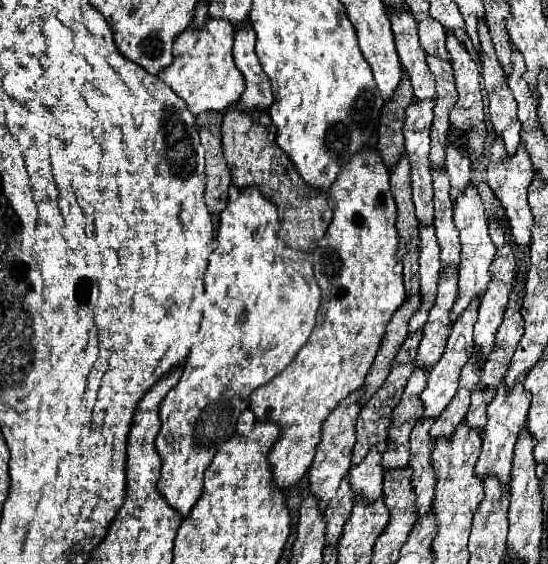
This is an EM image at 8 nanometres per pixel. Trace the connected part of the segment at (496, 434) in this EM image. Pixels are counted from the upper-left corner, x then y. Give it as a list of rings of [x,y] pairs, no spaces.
[[[516,380],[514,388],[506,388],[506,384],[502,382],[498,386],[498,394],[496,398],[490,402],[488,406],[488,424],[484,428],[484,436],[482,436],[482,452],[478,456],[476,462],[476,476],[484,478],[486,474],[494,474],[500,478],[502,484],[508,484],[510,480],[510,470],[512,470],[512,458],[514,458],[514,444],[518,438],[518,432],[526,426],[526,416],[528,416],[528,392],[524,390],[524,386],[520,384],[520,380]]]

